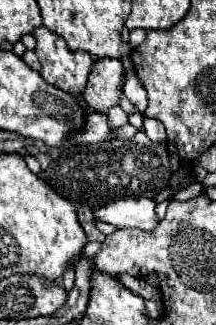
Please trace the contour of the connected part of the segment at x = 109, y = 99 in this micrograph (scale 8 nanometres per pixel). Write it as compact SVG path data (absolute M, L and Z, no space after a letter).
M97 59L83 91L85 103L99 113L117 107L123 95L123 65L119 59Z

